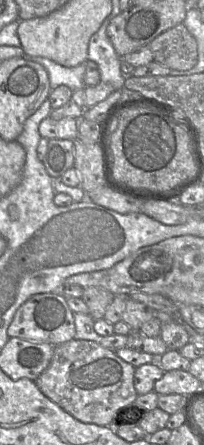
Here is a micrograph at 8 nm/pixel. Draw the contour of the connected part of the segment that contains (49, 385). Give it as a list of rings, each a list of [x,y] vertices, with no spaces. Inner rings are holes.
[[[72,339],[54,346],[53,357],[48,367],[35,383],[39,390],[75,419],[90,424],[107,426],[118,421],[122,412],[134,407],[138,394],[134,388],[135,367],[118,357],[114,350],[102,347],[96,342]]]

